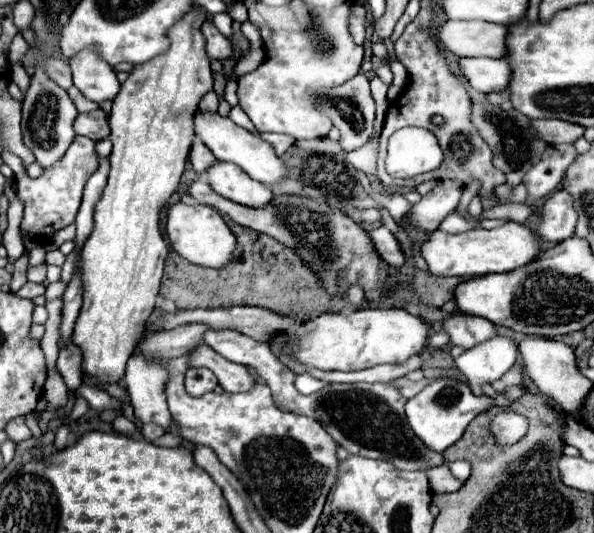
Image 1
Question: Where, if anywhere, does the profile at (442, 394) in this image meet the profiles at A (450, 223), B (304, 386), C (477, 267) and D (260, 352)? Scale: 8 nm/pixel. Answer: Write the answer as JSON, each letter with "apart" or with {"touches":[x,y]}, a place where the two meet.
{"A":"apart","B":"apart","C":"apart","D":{"touches":[415,432]}}

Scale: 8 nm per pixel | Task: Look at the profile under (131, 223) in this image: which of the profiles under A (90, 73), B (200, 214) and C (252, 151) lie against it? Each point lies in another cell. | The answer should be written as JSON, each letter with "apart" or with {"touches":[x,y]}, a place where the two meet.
{"A":{"touches":[117,93]},"B":{"touches":[167,241]},"C":{"touches":[193,124]}}

